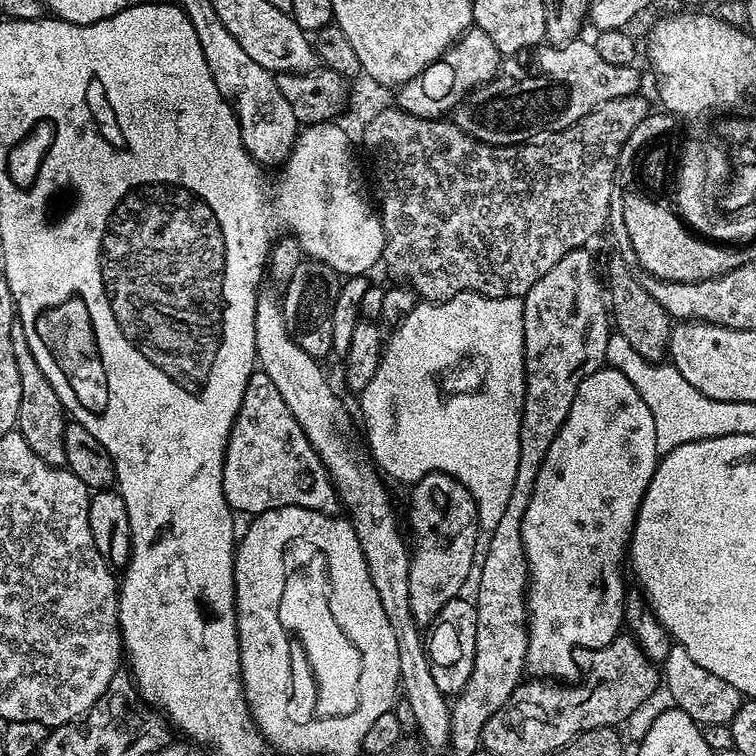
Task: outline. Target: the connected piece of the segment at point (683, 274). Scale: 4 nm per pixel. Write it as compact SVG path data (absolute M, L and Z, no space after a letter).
M631 192L627 193L629 196L624 200L624 209L621 210L619 219L626 226L626 234L630 234L638 262L646 272L660 280L698 282L706 278L718 278L730 270L738 270L738 266L754 258L754 252L748 249L751 247L736 242L713 242L701 238L689 229L669 205L668 209L664 204L655 204L651 195Z

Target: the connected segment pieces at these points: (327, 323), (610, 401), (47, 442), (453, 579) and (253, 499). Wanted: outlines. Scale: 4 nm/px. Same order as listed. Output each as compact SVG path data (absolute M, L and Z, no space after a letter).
M311 258L301 259L298 270L294 270L294 278L286 281L288 289L282 292L286 330L306 354L324 358L328 351L333 351L332 315L341 283L341 277L333 268Z
M602 366L594 374L582 378L578 386L578 394L574 394L574 402L570 402L570 414L566 414L566 422L558 430L554 442L550 442L550 450L546 450L546 458L538 470L538 478L534 482L534 490L530 494L530 502L526 506L526 514L522 518L522 546L528 563L528 583L526 599L528 602L528 645L524 663L526 672L532 678L547 678L555 682L572 682L577 679L578 671L572 664L571 652L576 647L600 648L606 646L614 637L621 635L624 624L623 606L626 589L624 590L624 572L626 576L626 553L628 541L632 538L632 527L636 514L640 509L642 498L646 494L646 486L654 474L658 463L656 439L654 438L654 417L650 415L646 402L642 402L642 394L634 390L634 382L626 378L617 368Z
M19 322L10 326L10 342L14 346L14 362L18 362L18 378L22 381L22 402L18 406L16 428L26 438L26 446L55 468L66 465L66 448L64 446L64 425L66 413L58 394L54 394L54 386L46 382L46 374L38 370L38 362L34 362L34 354L30 354L30 342L26 342L26 330L22 330Z
M432 472L426 474L422 479L413 483L410 490L412 490L412 497L408 500L408 524L412 527L412 540L410 538L410 555L412 561L410 562L410 570L408 571L408 586L410 594L409 606L413 622L418 626L426 626L432 621L434 614L438 614L438 610L440 610L446 602L457 599L457 597L463 593L460 591L463 590L464 583L468 580L468 575L470 575L471 572L473 575L474 561L478 556L478 548L476 552L476 532L478 533L477 503L458 480L452 476L448 476L445 472Z
M259 370L248 380L246 394L234 418L224 455L222 490L233 513L248 512L249 517L279 508L309 508L335 516L342 508L322 458L310 446L294 414L290 414L290 406L282 402L282 394L278 394L274 382Z

